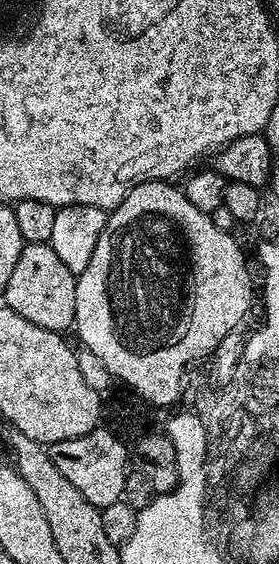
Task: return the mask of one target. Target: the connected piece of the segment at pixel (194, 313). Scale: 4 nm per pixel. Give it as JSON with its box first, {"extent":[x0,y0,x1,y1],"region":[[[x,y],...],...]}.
{"extent":[73,179,248,403],"region":[[[152,179],[150,183],[134,183],[129,188],[123,201],[118,207],[112,208],[108,212],[105,220],[103,233],[99,233],[99,241],[95,244],[95,253],[91,253],[91,261],[87,261],[87,269],[77,276],[75,285],[75,317],[73,322],[77,335],[81,338],[80,346],[91,353],[106,366],[114,380],[122,379],[124,386],[131,391],[133,388],[141,388],[149,399],[154,399],[159,403],[169,402],[175,394],[174,387],[177,382],[179,368],[184,366],[186,359],[191,359],[201,352],[208,351],[209,347],[220,338],[227,330],[230,319],[239,317],[241,311],[245,309],[245,303],[238,296],[229,301],[229,285],[236,285],[237,290],[244,291],[248,286],[245,277],[245,268],[242,267],[241,256],[237,254],[237,249],[229,239],[225,237],[225,231],[215,229],[209,215],[204,215],[191,201],[187,201],[184,190],[180,186],[172,187],[174,184],[169,181]]]}

